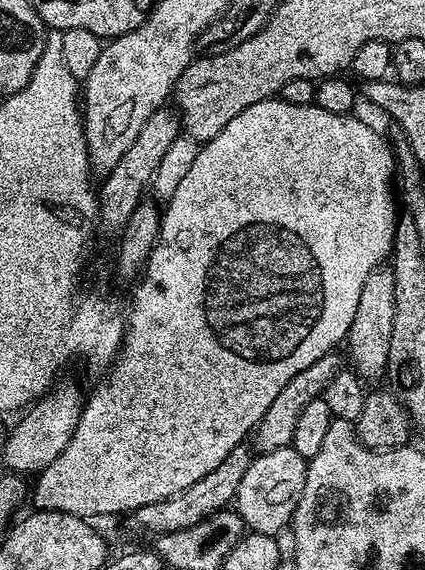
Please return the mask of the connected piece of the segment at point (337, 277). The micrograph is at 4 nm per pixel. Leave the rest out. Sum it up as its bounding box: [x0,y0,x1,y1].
[33,96,396,520]

